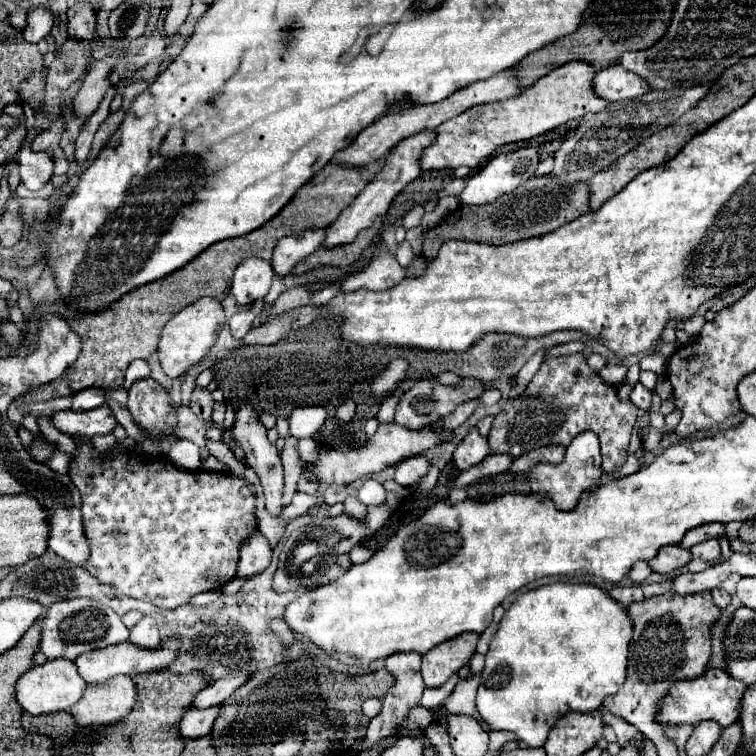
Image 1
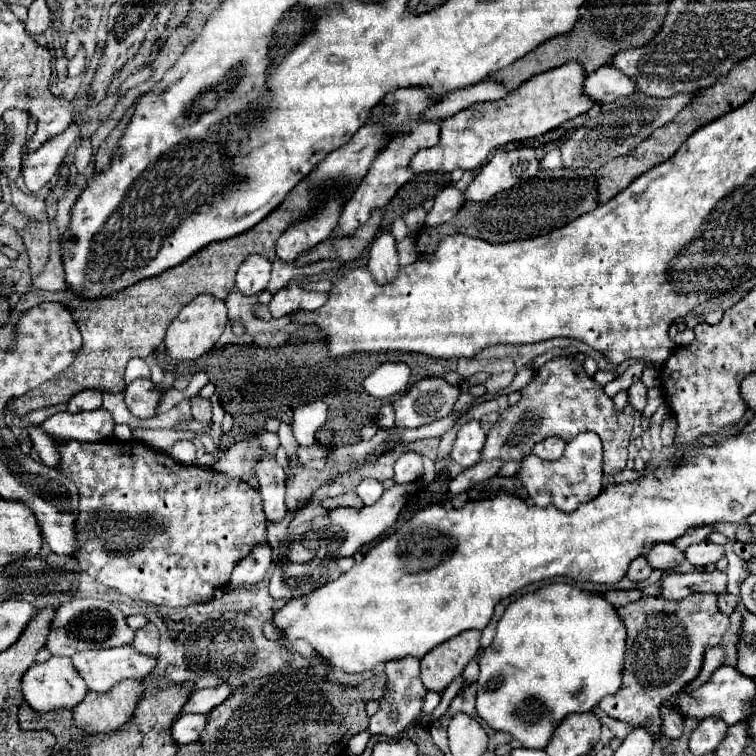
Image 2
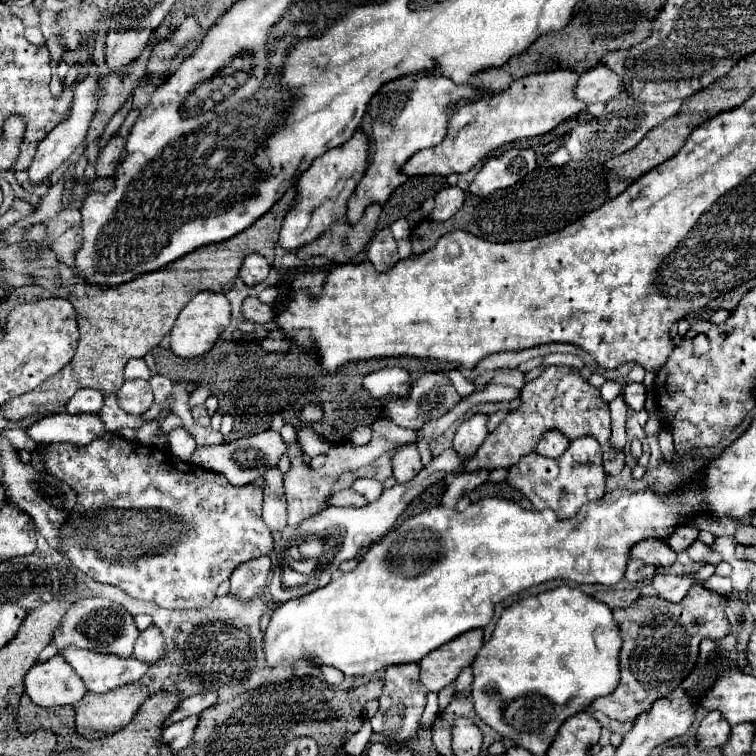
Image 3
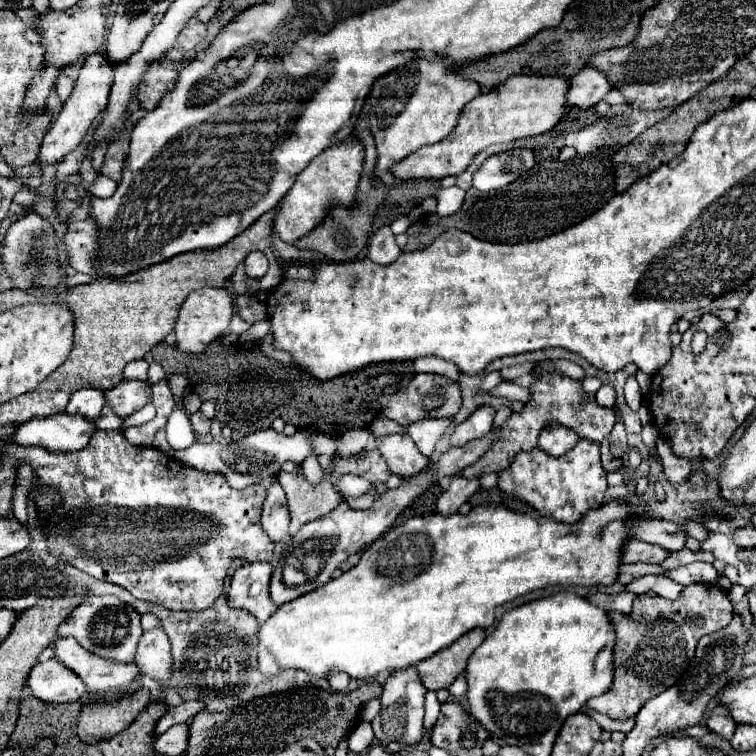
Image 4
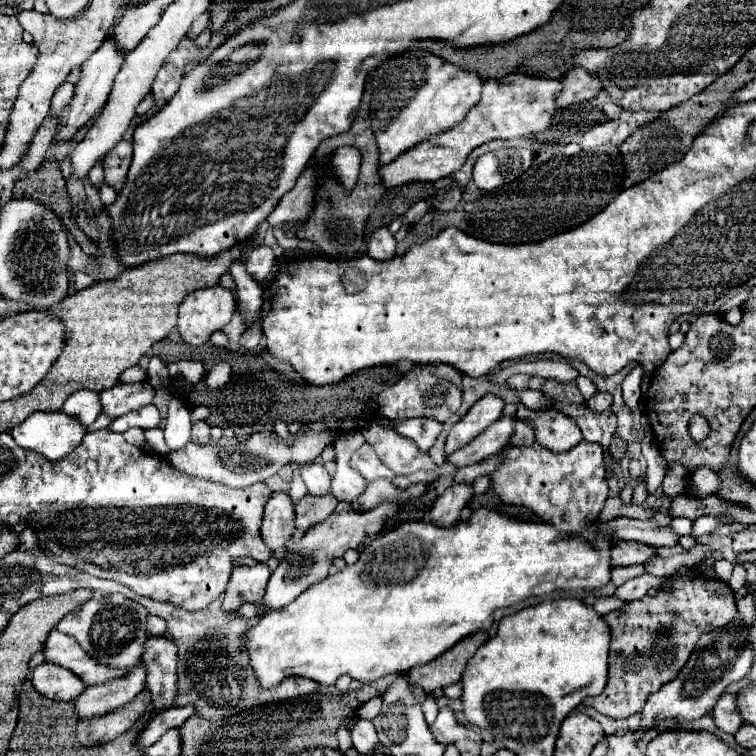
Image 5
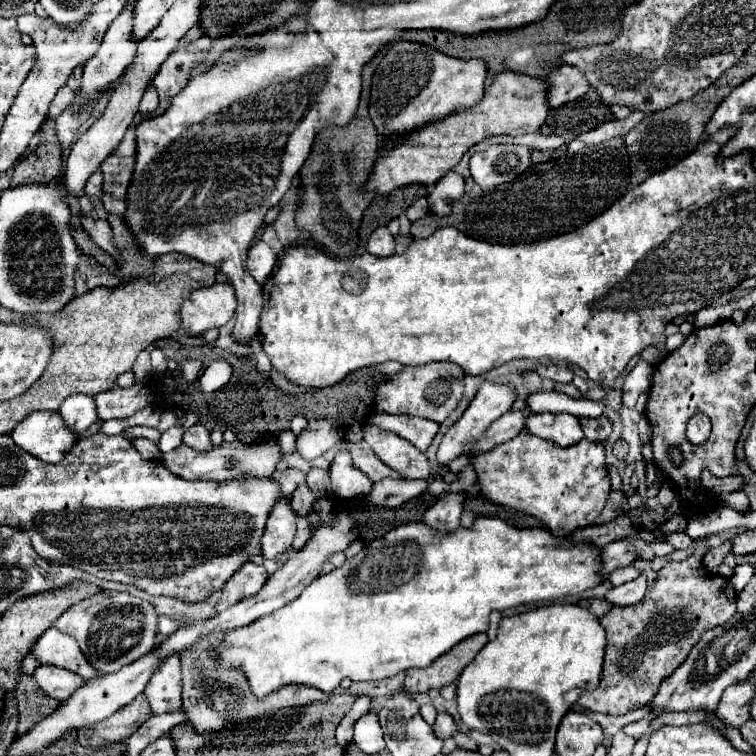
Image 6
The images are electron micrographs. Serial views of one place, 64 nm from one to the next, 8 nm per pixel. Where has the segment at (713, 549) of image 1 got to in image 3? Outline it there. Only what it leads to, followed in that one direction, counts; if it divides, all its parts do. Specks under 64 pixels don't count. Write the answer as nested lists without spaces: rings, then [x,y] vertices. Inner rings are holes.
[[[696,540],[686,552],[690,554],[690,558],[692,558],[694,562],[702,562],[702,564],[710,563],[716,566],[722,561],[722,557],[718,553],[710,552],[708,546],[702,544],[700,540]]]

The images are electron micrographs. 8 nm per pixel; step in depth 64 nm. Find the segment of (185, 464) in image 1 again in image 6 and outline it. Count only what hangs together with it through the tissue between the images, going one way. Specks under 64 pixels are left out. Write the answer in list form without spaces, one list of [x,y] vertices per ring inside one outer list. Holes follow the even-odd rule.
[[[170,428],[166,430],[162,436],[160,436],[160,442],[158,442],[158,450],[164,454],[168,450],[174,450],[176,446],[182,444],[182,430],[180,428]]]

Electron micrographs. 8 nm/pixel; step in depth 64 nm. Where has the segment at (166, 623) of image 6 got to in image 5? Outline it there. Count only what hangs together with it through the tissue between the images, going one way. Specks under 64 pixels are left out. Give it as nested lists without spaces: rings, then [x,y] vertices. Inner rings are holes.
[[[148,616],[148,632],[150,634],[166,634],[166,630],[168,630],[168,624],[162,620],[162,618],[158,618],[158,616]]]

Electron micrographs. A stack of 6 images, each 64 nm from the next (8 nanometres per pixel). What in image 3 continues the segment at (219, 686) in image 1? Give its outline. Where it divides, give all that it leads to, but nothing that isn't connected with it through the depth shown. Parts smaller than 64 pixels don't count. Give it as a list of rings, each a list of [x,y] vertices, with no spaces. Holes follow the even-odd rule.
[[[208,692],[208,694],[196,694],[192,698],[186,698],[178,704],[178,708],[166,718],[164,722],[164,728],[174,724],[174,722],[180,722],[182,718],[188,718],[188,716],[194,716],[194,714],[200,714],[202,710],[210,708],[216,704],[216,694],[214,692]]]

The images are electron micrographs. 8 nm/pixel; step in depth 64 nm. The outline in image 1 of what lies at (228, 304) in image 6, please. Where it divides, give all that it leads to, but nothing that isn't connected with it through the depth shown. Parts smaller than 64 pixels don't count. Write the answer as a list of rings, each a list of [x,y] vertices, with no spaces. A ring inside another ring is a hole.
[[[206,296],[196,300],[194,304],[186,306],[184,310],[180,310],[176,316],[172,316],[172,320],[168,320],[162,330],[162,338],[160,338],[160,346],[158,346],[158,358],[160,358],[162,370],[168,374],[168,378],[178,378],[192,364],[200,362],[208,354],[208,350],[216,344],[224,322],[226,322],[226,314],[224,314],[222,304],[218,300],[206,298]]]

